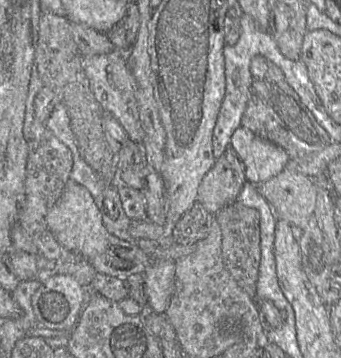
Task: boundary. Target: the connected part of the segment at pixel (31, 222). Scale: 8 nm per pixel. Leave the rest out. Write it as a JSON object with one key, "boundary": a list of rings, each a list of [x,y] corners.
{"boundary":[[[43,85],[35,96],[32,138],[27,142],[25,197],[16,224],[25,230],[36,246],[36,280],[43,282],[54,275],[70,275],[84,288],[89,288],[96,270],[82,255],[60,245],[46,223],[46,215],[61,197],[73,165],[70,150],[45,125],[54,106],[59,103],[60,96],[48,86]]]}

